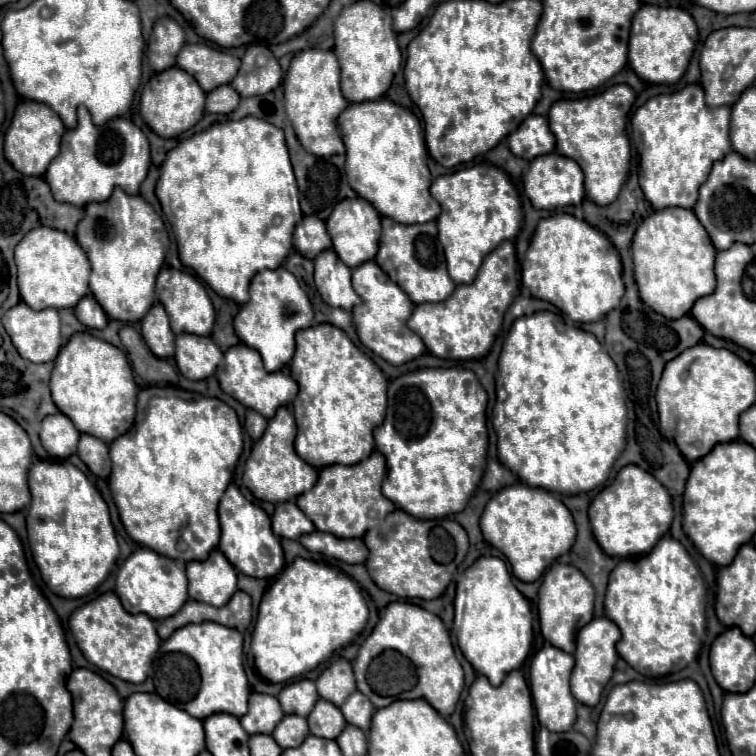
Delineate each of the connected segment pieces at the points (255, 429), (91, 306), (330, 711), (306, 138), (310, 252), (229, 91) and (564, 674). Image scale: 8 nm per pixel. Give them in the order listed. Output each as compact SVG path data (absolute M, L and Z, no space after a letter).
M246 411L246 421L244 421L244 427L246 427L246 431L248 431L248 435L252 437L252 439L260 439L262 437L262 431L266 429L266 417L262 417L262 415L258 415L258 411Z
M86 295L84 299L80 299L80 303L74 307L74 313L76 313L78 321L84 323L86 327L104 329L108 325L108 317L102 311L100 303L94 299L94 295Z
M318 699L312 713L308 715L308 725L312 735L324 737L324 739L336 739L344 729L346 719L340 713L340 709L334 707L334 703Z
M304 49L292 57L284 79L284 103L296 137L308 153L318 157L344 153L344 143L338 133L338 115L348 105L348 101L340 91L340 67L334 51Z
M304 217L294 232L294 248L304 257L314 259L320 251L330 249L332 239L322 219Z
M222 85L206 95L206 111L208 113L232 113L240 103L240 95L230 87Z
M546 643L530 661L530 689L540 725L550 731L568 731L576 721L576 699L570 693L570 671L574 667L574 657L550 643Z

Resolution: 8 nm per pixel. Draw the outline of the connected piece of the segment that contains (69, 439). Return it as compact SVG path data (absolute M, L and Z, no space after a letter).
M54 413L54 415L48 415L42 419L40 441L52 457L66 459L72 453L76 453L78 439L80 439L80 433L74 427L74 423L70 423L70 419L66 419L66 415Z

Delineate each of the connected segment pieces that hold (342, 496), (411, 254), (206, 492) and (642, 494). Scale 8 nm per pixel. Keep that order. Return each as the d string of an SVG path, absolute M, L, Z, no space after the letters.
M378 451L356 465L324 467L320 469L318 483L310 491L302 493L296 503L318 531L326 531L336 537L362 537L370 527L378 527L378 523L382 523L382 519L394 511L394 503L380 491L384 473L386 459Z
M382 217L382 237L380 237L380 251L374 259L394 283L398 283L414 303L438 303L454 291L456 283L452 283L446 271L444 251L438 243L436 223L416 223L416 225L402 225L390 217Z
M144 387L138 393L136 421L118 439L110 443L112 473L108 477L114 503L128 535L158 555L176 561L206 559L218 547L218 501L226 491L234 465L242 453L242 427L232 407L214 397L204 397L178 387Z
M638 465L622 467L616 479L594 497L588 509L596 541L612 557L636 557L650 553L654 543L668 533L672 513L672 499L666 487Z

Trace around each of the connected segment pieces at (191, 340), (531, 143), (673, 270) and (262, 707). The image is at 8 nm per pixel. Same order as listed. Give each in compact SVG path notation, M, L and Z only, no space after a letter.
M176 335L176 365L188 379L200 381L210 377L222 361L222 351L210 337Z
M528 115L520 127L508 135L510 151L526 161L554 151L554 135L548 127L548 119L542 115Z
M668 207L654 211L638 225L632 239L634 279L640 299L668 319L680 319L682 315L688 315L694 301L710 295L716 287L714 257L716 249L692 209Z
M252 693L248 703L248 713L242 715L240 723L250 735L254 733L270 735L282 717L284 717L284 711L276 697L264 695L264 693Z

